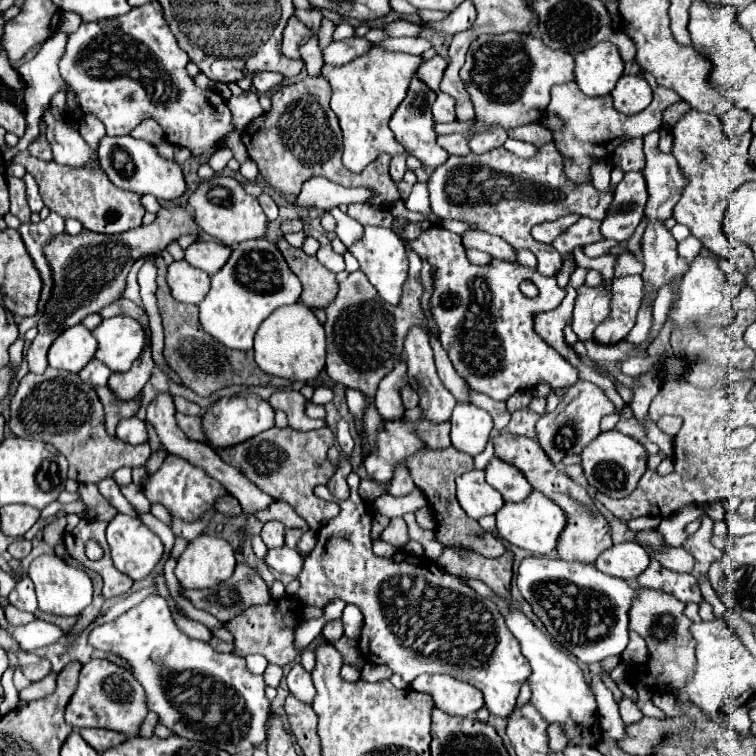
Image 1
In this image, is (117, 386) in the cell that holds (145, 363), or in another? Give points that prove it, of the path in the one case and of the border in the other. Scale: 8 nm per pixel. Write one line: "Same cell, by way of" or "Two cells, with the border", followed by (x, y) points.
Same cell, by way of (128, 381)

